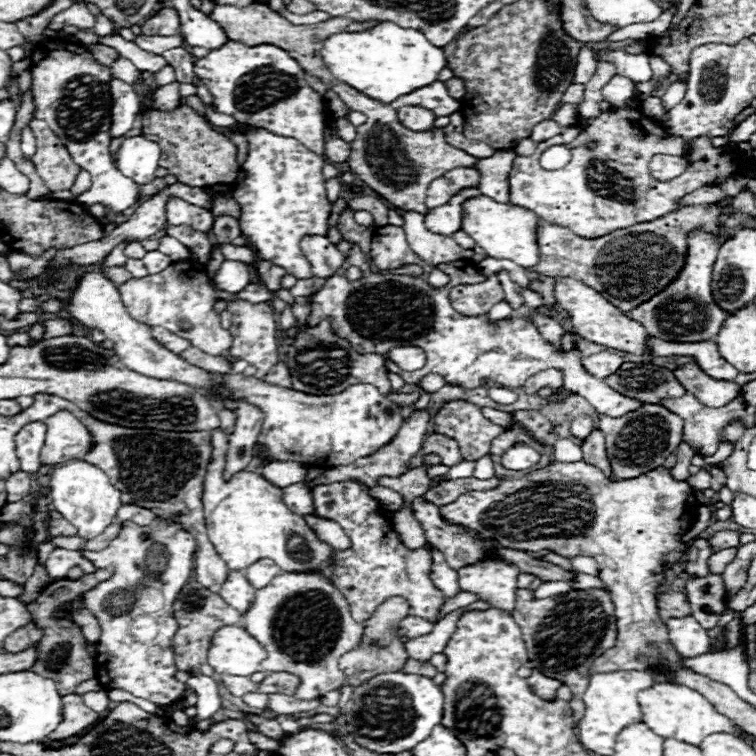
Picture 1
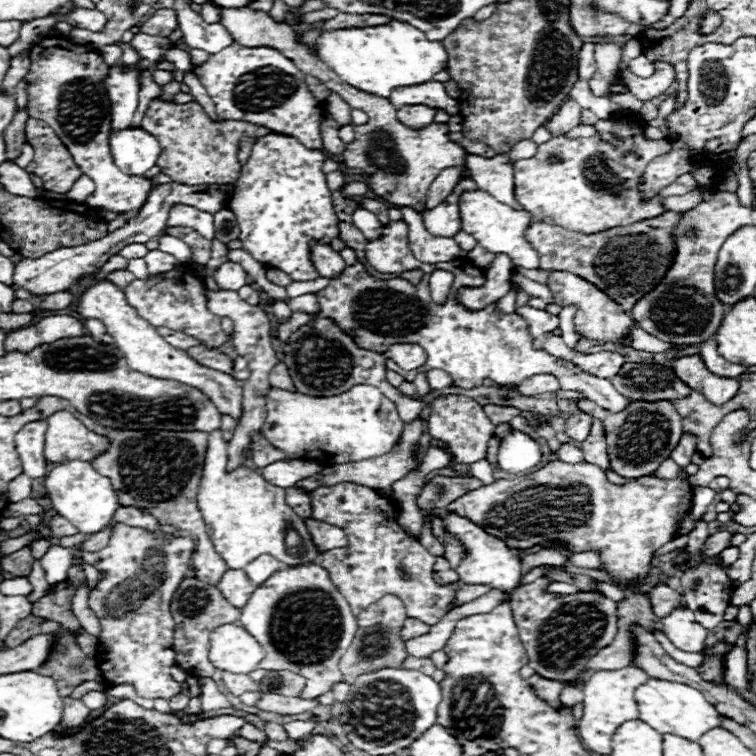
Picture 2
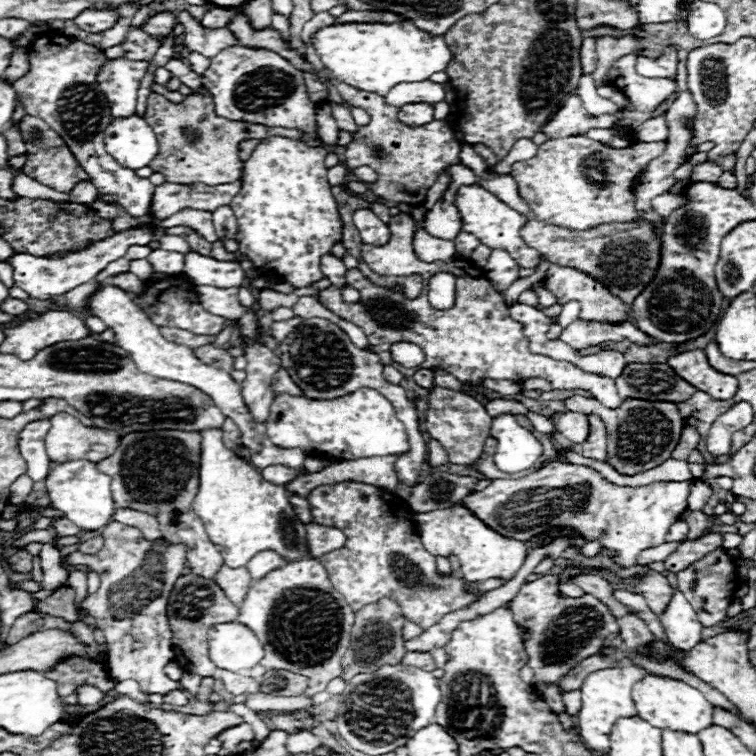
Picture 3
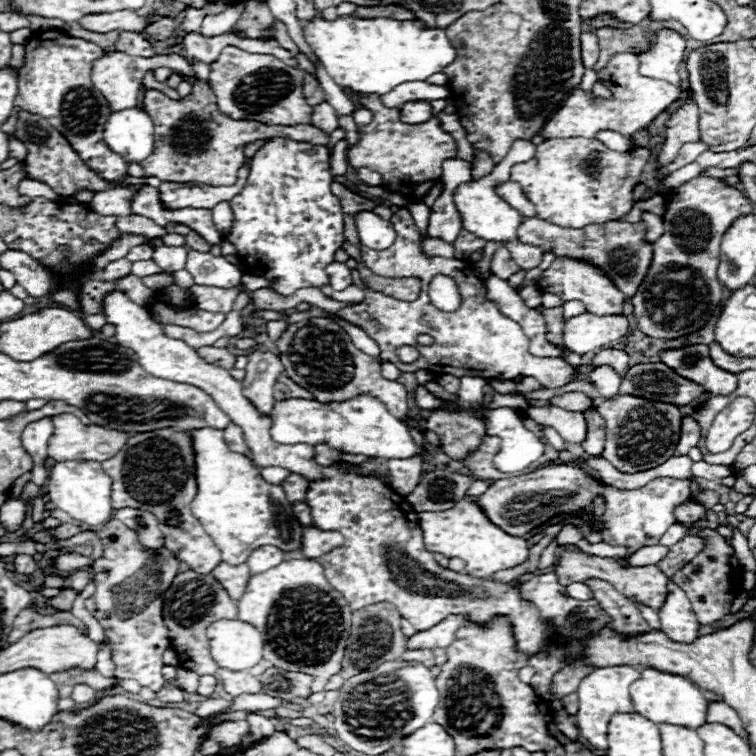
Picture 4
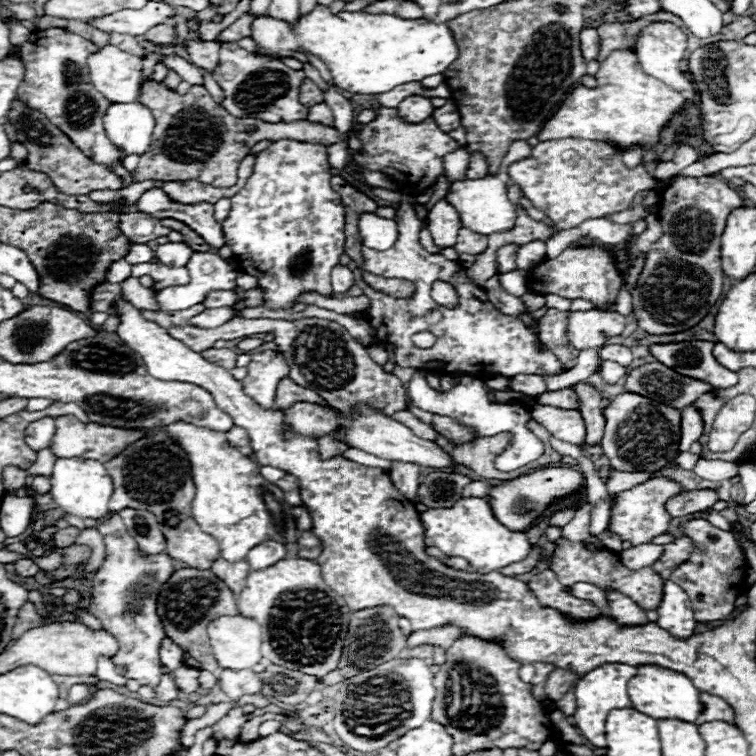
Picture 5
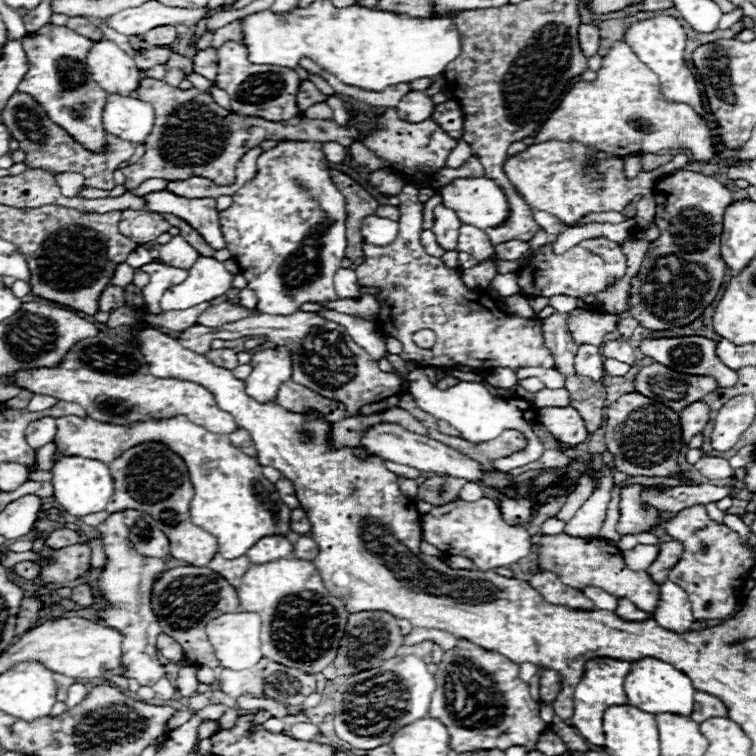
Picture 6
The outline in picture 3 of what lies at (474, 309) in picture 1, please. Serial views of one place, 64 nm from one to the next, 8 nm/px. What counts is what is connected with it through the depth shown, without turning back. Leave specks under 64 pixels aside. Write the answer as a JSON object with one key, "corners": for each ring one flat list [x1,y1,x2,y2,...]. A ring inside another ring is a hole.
{"corners":[[492,250,488,264,484,266,486,278,500,294,506,292,514,280,518,280,518,270,520,266,516,264,516,260,512,260,512,256,508,256,508,252,504,250]]}

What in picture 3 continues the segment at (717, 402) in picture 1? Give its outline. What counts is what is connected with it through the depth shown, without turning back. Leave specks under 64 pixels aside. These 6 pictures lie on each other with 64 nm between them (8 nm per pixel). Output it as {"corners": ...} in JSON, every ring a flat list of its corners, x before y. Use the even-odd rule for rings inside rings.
{"corners":[[704,350,672,356,668,358,668,366,672,366,682,380,706,392,714,400,730,400,738,390,738,380,734,376,724,376,722,372,710,368]]}

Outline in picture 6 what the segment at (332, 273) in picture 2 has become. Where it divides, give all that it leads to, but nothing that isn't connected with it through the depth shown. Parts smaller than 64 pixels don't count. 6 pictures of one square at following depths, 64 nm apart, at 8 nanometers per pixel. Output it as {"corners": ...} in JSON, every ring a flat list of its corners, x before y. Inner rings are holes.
{"corners":[[338,268,334,276,334,284,336,284,338,298,358,298,360,296,360,286,358,286,358,280,352,268]]}

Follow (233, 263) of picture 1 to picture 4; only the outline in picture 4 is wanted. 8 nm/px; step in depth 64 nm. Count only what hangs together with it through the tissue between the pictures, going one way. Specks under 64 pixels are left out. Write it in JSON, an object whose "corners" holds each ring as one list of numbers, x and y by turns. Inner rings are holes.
{"corners":[[188,252,186,270,192,274,194,284,198,286,216,286,216,288,236,288,242,282,242,268,230,264,224,256,212,256,210,252]]}

